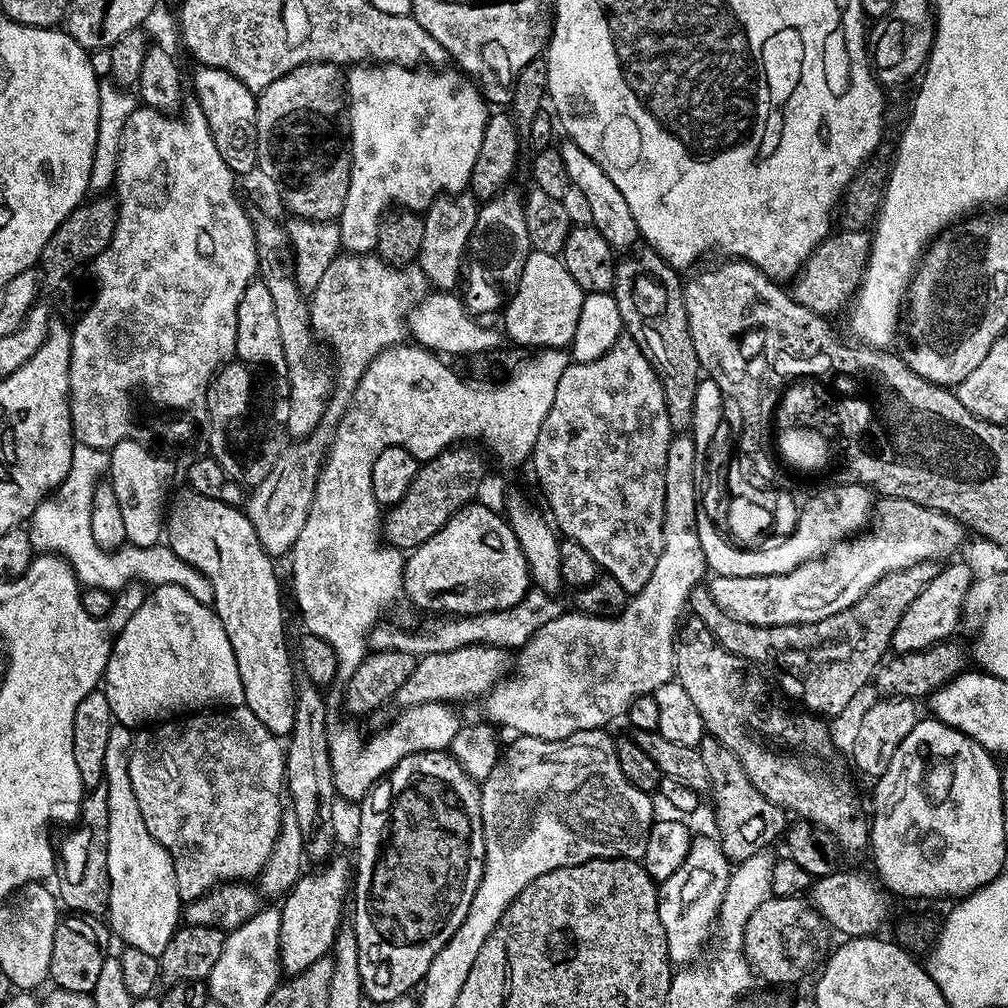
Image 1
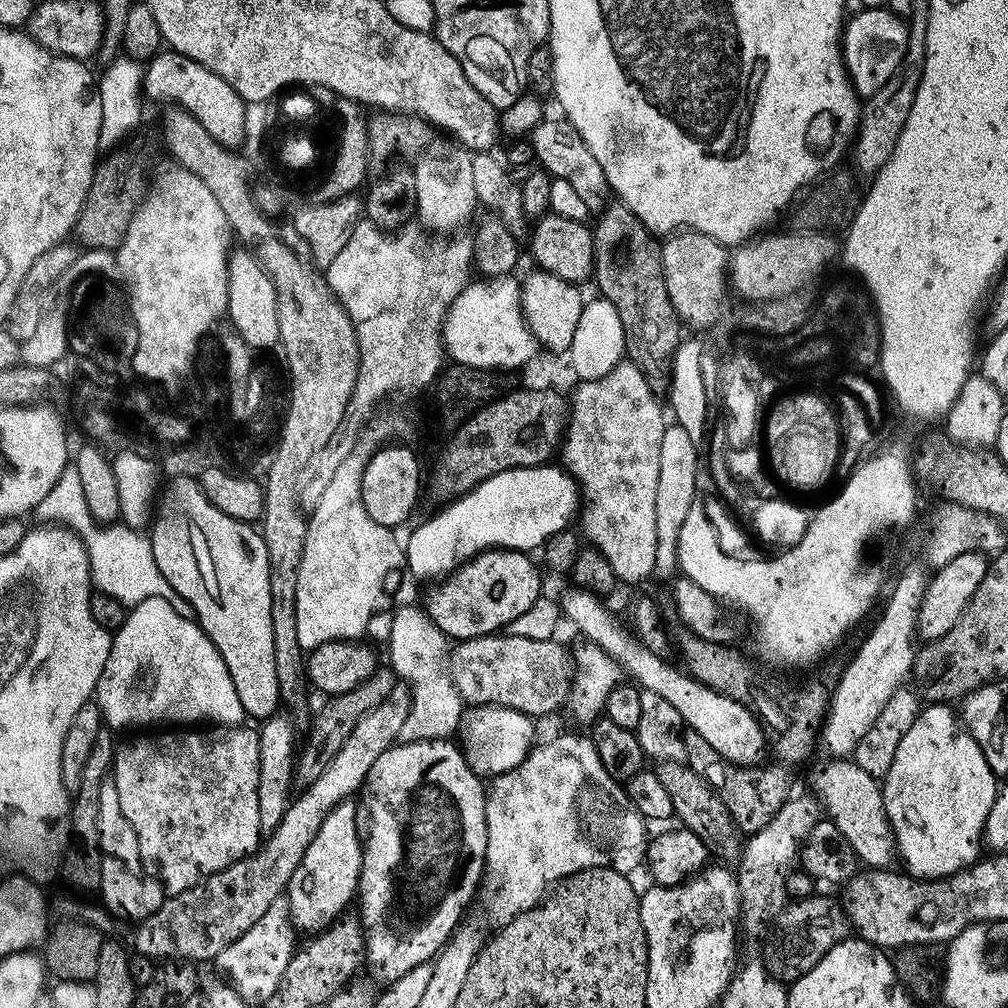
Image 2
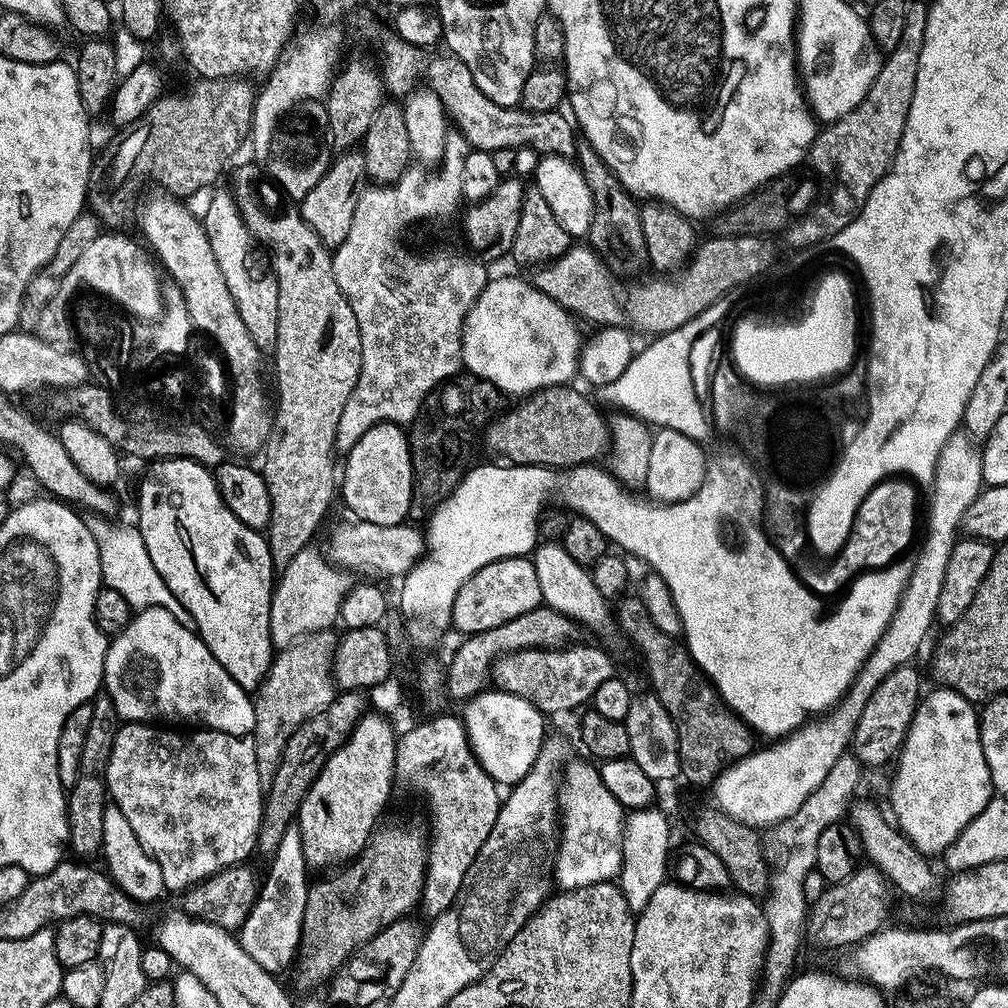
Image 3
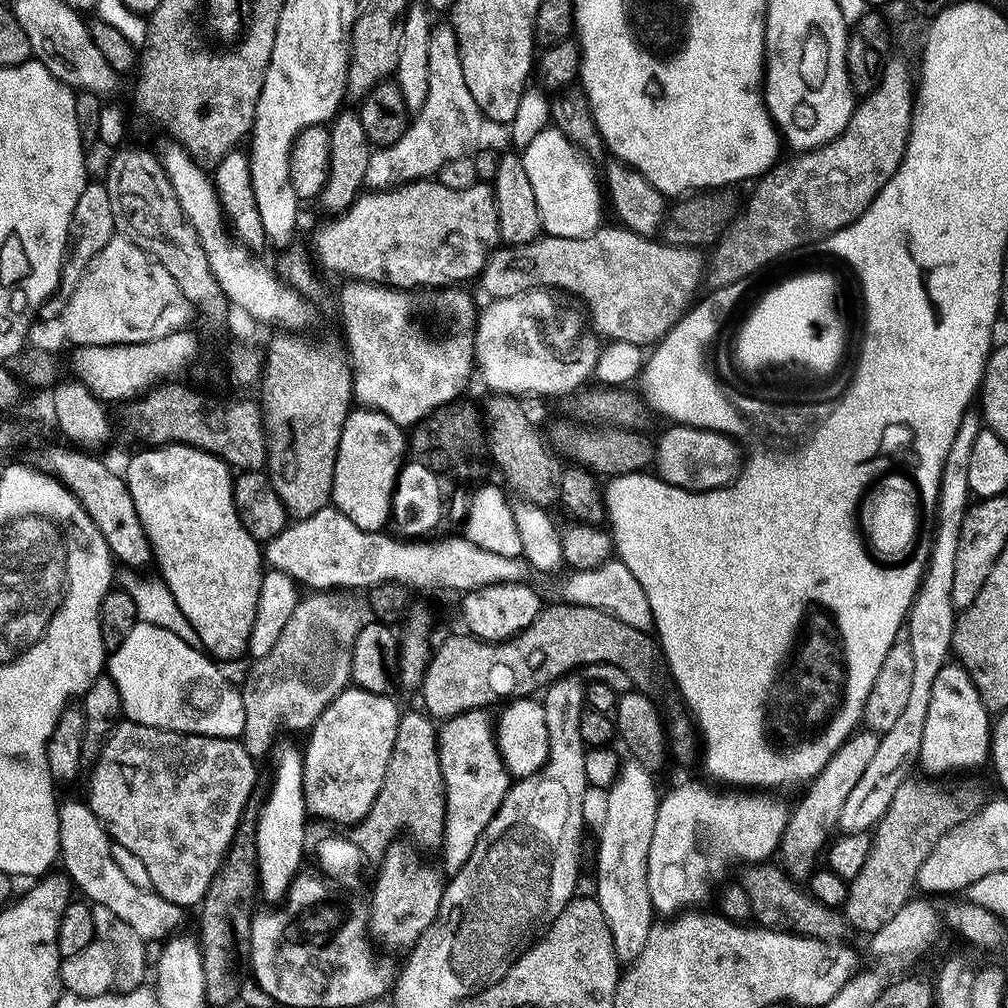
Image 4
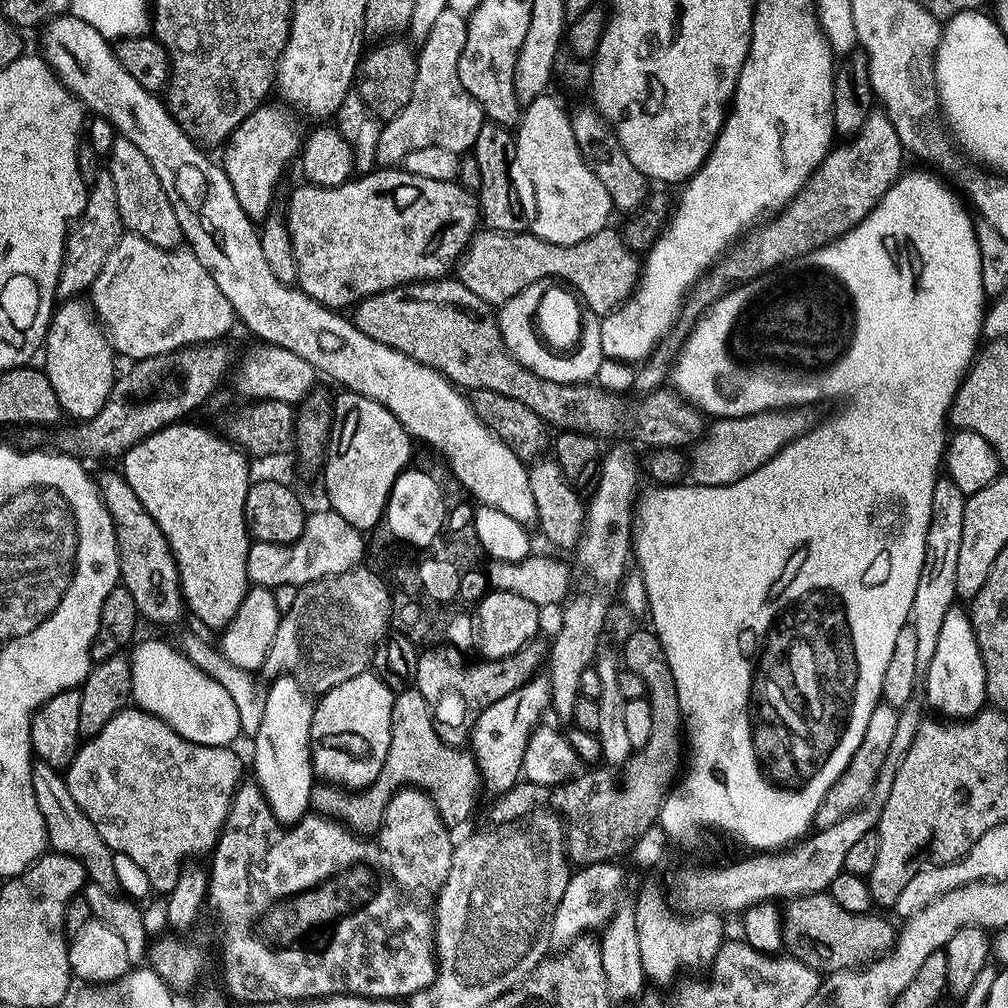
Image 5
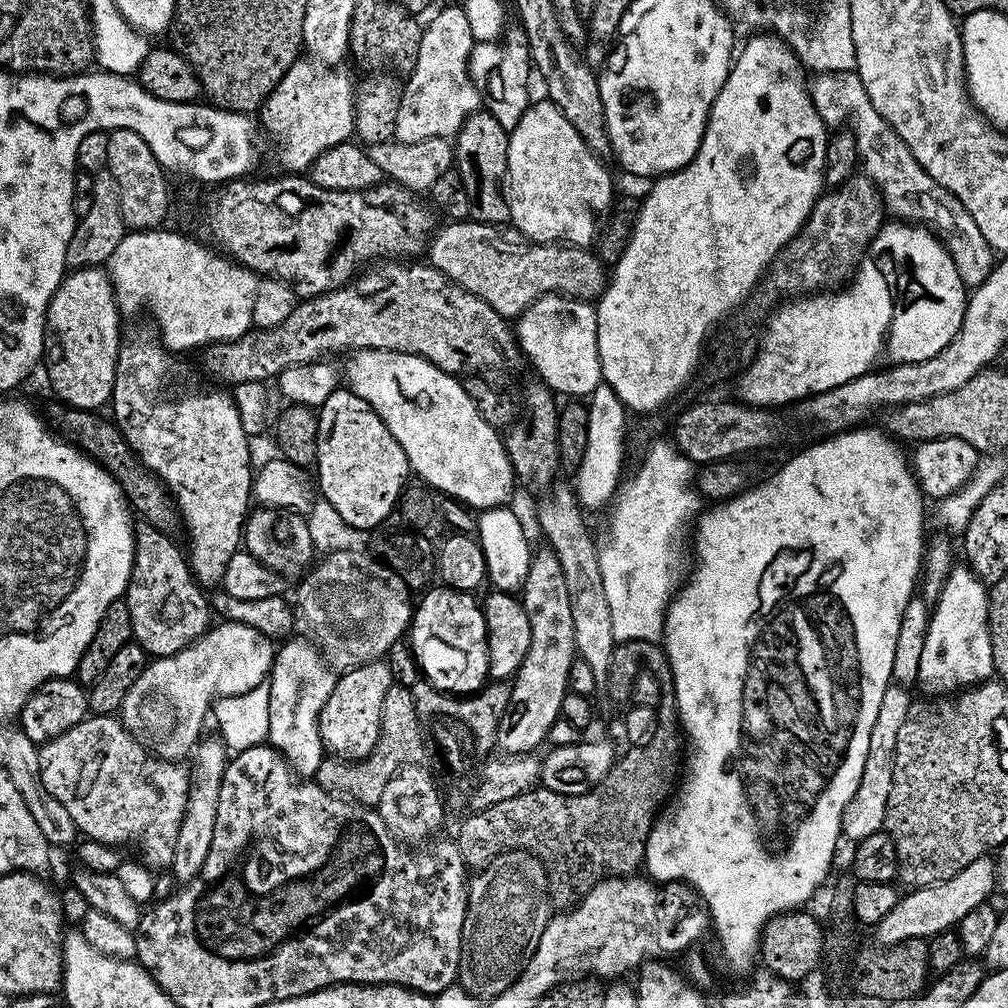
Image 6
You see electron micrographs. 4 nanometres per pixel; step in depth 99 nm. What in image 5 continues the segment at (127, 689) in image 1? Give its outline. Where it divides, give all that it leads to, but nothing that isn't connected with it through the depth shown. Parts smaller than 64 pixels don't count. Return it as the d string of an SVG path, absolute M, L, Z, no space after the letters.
M144 640L138 644L130 652L135 707L158 717L182 738L195 744L226 748L241 739L234 698L230 698L214 678L207 676L195 659L185 656L179 647L172 645L171 648L164 640Z

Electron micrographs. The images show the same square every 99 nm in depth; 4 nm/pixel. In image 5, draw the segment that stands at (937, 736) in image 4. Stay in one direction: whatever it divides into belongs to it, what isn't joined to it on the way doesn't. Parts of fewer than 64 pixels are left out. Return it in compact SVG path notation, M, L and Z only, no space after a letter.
M960 606L951 608L942 622L934 658L930 658L930 666L922 676L922 692L928 695L927 707L932 707L936 711L933 713L952 722L967 721L968 717L975 716L985 707L988 694L986 666L982 662L982 654L974 638L971 615L965 609L963 612Z

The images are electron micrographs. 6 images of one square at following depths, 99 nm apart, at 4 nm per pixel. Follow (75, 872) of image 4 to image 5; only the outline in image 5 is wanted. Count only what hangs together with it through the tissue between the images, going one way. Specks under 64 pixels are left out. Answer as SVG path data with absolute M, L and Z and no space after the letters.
M37 761L32 767L32 785L35 801L38 802L43 821L46 822L49 847L55 852L81 860L91 883L100 885L103 889L117 889L119 884L113 866L114 853L106 846L90 818L71 797L63 775L50 765Z

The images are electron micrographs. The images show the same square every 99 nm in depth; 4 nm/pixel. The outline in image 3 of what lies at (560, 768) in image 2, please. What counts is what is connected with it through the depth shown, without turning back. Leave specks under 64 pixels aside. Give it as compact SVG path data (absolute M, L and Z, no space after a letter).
M587 759L575 760L563 769L558 797L560 842L556 850L554 880L564 890L615 881L624 861L622 842L626 809L606 786L602 786L600 770L595 763Z

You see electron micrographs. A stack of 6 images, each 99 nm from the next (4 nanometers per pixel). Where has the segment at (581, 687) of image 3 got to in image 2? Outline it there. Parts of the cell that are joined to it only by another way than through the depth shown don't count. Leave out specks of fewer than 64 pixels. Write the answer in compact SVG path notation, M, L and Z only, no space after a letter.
M493 634L491 636L479 636L478 638L470 638L469 640L459 641L451 649L451 669L453 682L457 684L457 690L460 691L461 698L465 705L475 706L477 704L498 704L513 708L519 712L524 712L527 716L539 718L539 716L548 716L551 712L556 712L560 707L569 703L572 694L572 681L574 679L574 656L571 651L567 652L562 645L559 644L559 639L553 638L546 641L538 641L533 638L524 638L511 636L509 634Z

